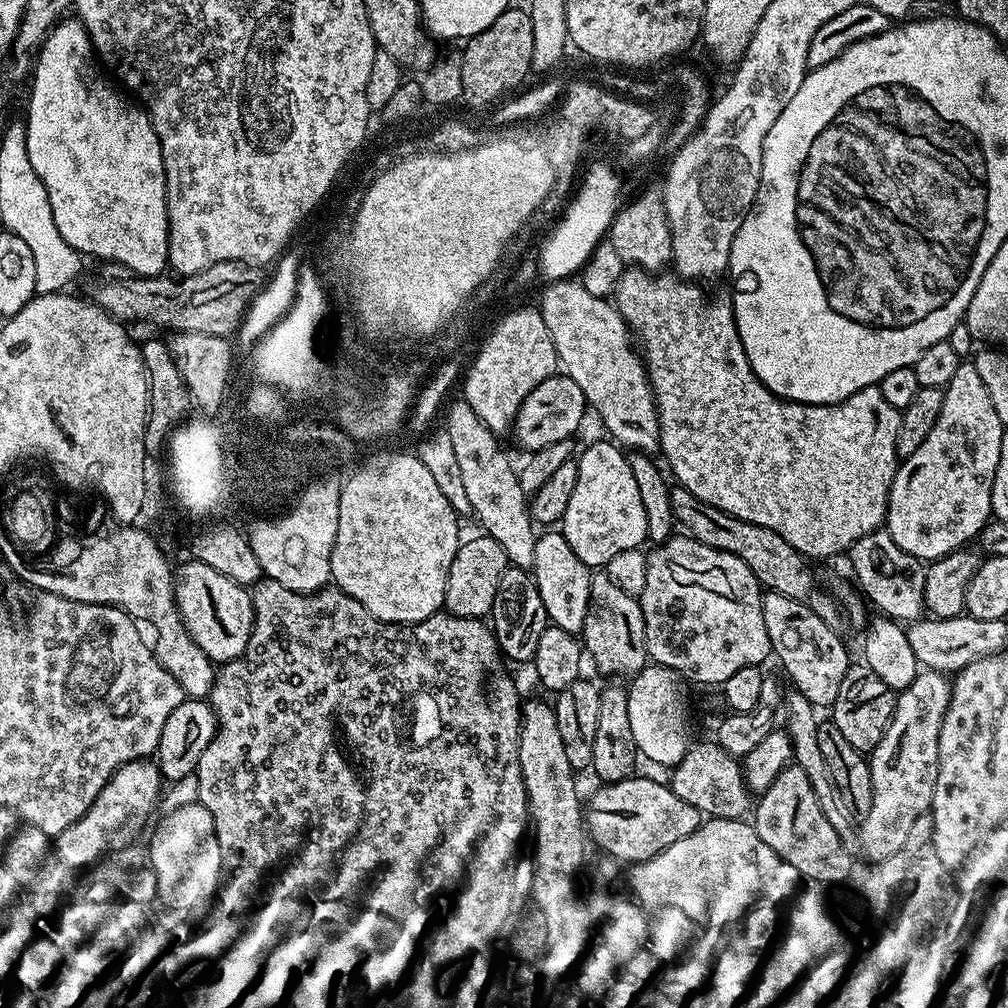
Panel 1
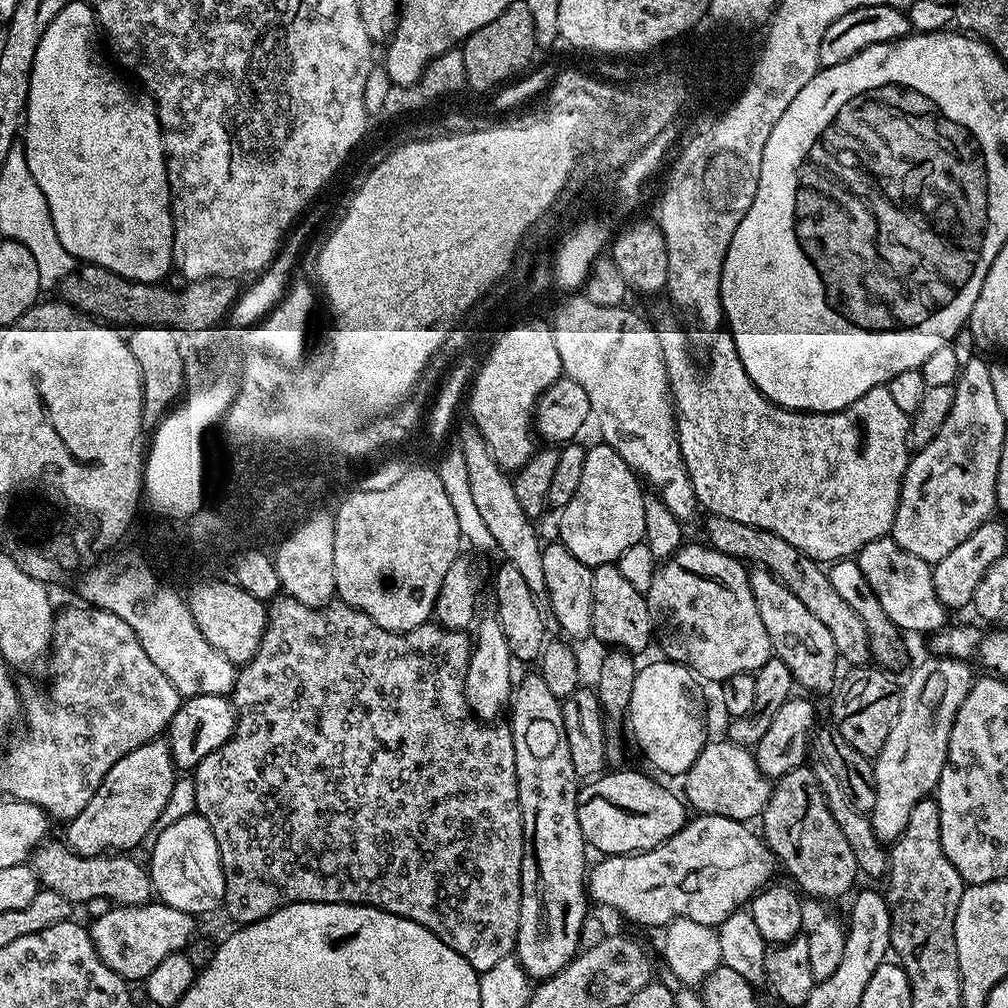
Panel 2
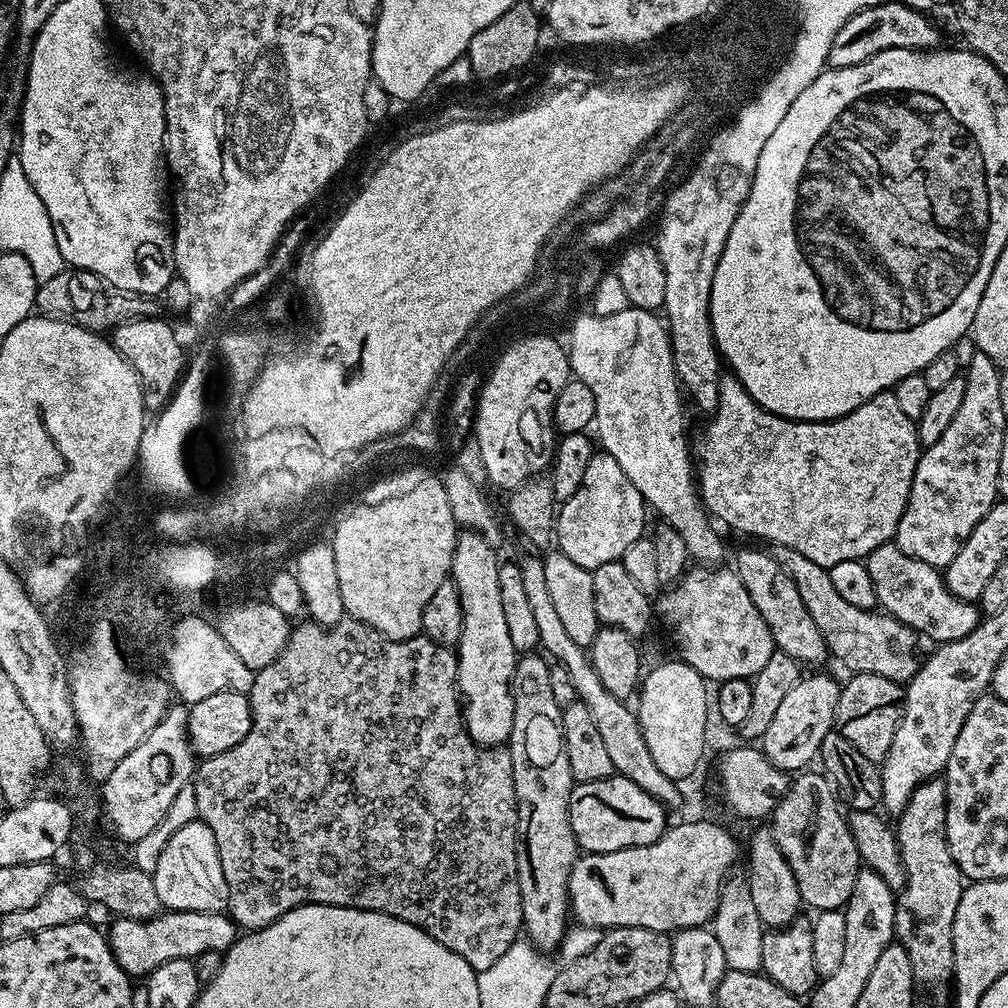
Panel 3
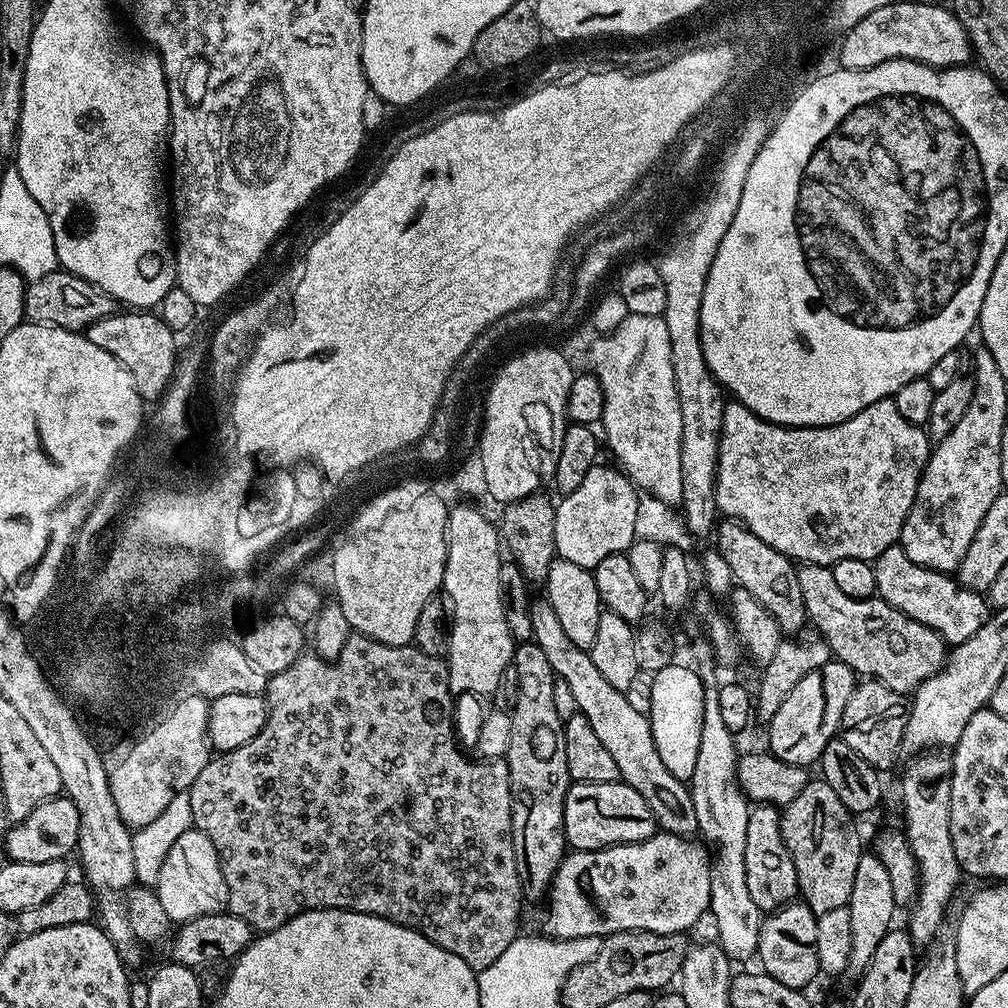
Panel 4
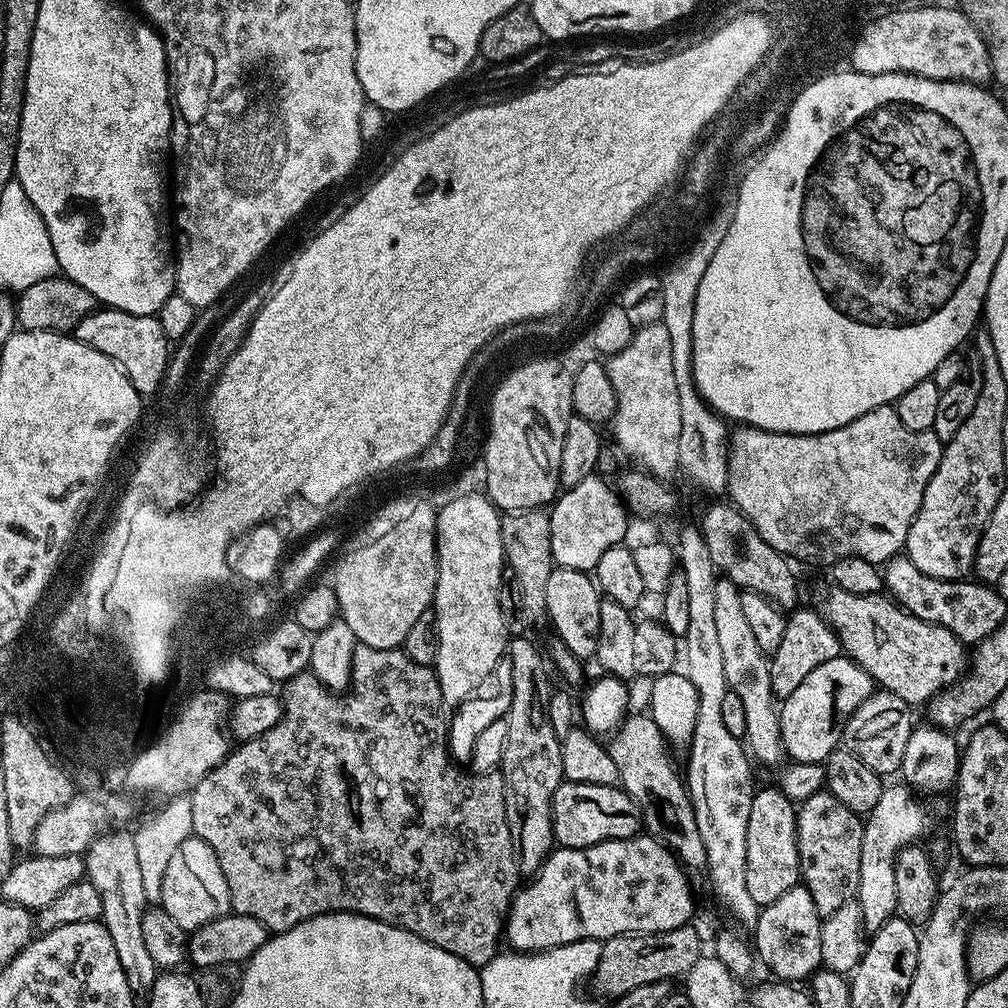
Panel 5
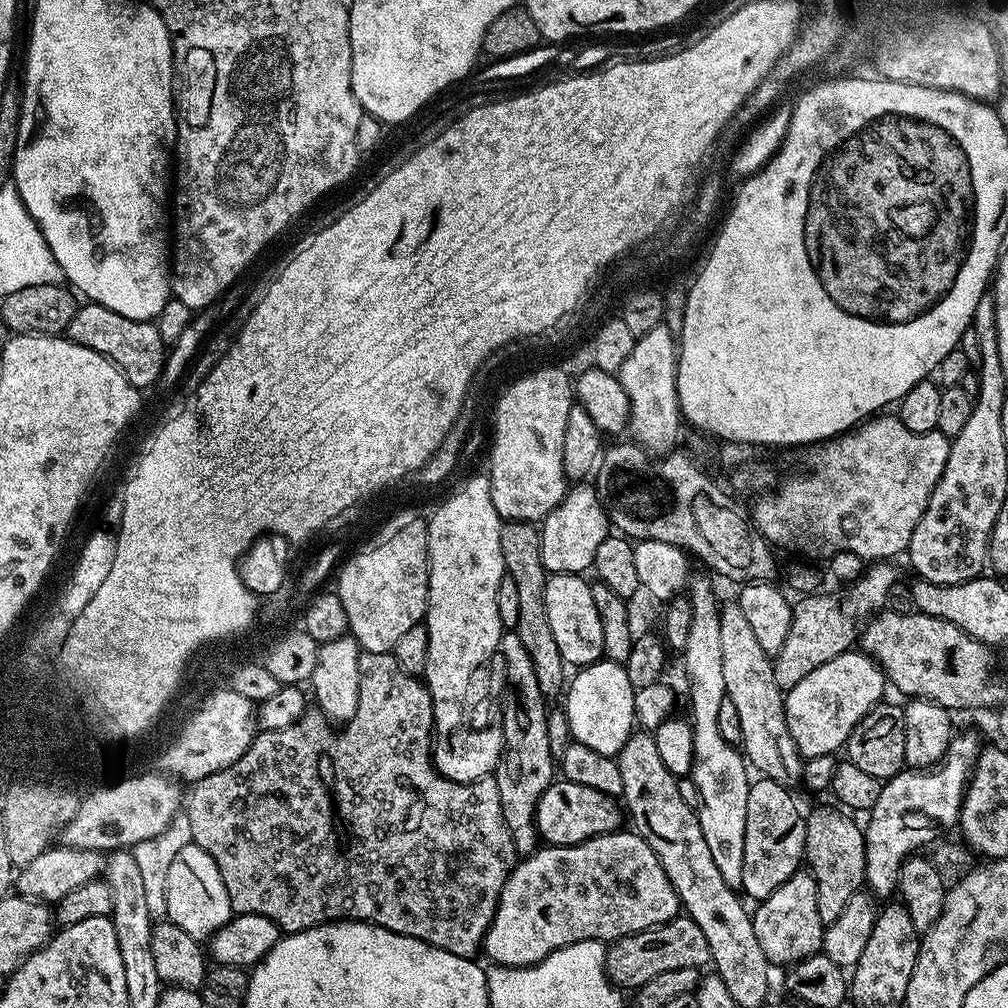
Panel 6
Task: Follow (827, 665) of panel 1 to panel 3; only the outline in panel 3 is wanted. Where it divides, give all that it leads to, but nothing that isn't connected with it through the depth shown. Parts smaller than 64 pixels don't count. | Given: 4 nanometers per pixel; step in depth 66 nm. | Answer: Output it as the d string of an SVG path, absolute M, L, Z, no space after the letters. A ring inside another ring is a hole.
M744 548L736 556L734 571L740 577L742 586L750 594L750 602L762 614L766 626L772 635L772 643L779 651L790 654L801 666L820 664L829 659L830 653L818 626L814 626L814 618L810 618L810 610L806 610L806 602L802 602L802 594L798 594L798 586L794 586L794 578L786 574L786 570L776 561L771 551L763 552L760 548Z

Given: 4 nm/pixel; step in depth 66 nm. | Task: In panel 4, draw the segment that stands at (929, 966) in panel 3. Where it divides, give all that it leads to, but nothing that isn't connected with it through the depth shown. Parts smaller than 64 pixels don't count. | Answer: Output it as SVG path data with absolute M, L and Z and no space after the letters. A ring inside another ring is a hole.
M925 750L913 760L916 761L904 772L902 831L918 862L920 889L910 905L912 913L908 916L906 931L913 944L928 946L945 927L944 911L947 910L960 880L962 881L962 873L958 858L954 854L954 838L950 838L952 757L944 750Z

